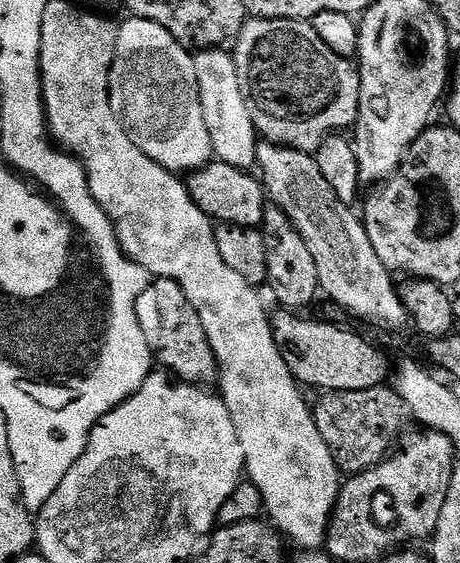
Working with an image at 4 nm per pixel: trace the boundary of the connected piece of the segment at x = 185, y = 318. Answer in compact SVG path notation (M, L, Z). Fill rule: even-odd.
M166 277L150 280L149 286L145 288L143 295L139 295L137 300L137 318L143 327L143 335L147 335L149 348L155 354L156 364L162 370L168 371L174 378L190 385L204 386L209 383L205 381L214 380L217 377L217 360L213 354L211 343L203 331L203 323L195 311L195 307L191 307L187 295L183 295L179 283L175 283Z

